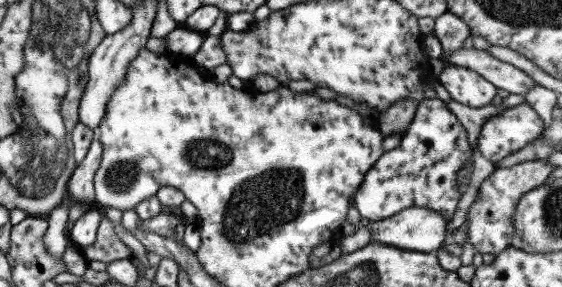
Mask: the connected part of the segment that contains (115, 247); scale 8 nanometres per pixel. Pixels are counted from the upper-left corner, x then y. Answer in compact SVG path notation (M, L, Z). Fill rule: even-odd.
M102 210L101 223L99 224L96 240L89 246L82 248L82 253L88 261L112 261L133 258L129 247L115 234L113 222L107 218Z

